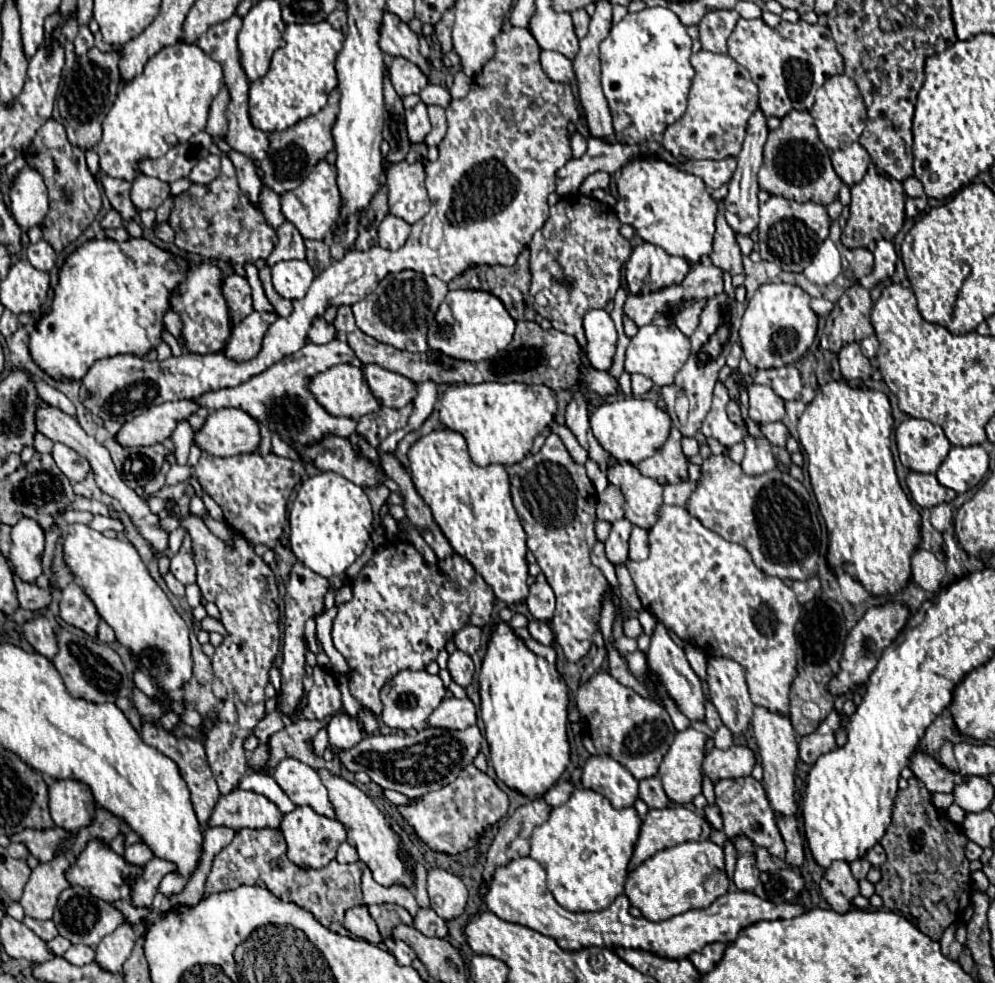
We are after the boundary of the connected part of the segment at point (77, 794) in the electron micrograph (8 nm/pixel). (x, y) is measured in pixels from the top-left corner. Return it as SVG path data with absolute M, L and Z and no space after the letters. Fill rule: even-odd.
M67 778L49 786L49 808L55 824L67 832L87 826L95 812L95 800L85 782Z

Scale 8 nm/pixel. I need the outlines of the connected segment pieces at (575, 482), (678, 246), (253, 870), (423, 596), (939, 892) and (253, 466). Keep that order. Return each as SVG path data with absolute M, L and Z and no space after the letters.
M549 434L543 448L535 456L527 456L523 462L509 466L509 476L511 476L511 498L513 506L521 518L523 530L527 534L527 548L533 552L537 564L541 566L541 572L545 574L549 586L553 588L557 596L557 610L551 620L551 628L555 632L555 638L559 646L565 652L565 658L569 662L581 660L593 642L595 630L599 630L599 618L601 618L601 602L609 594L609 582L605 580L603 572L593 566L589 554L591 546L595 546L595 504L597 504L597 492L591 480L587 478L585 466L577 464L561 438L557 434Z
M639 156L623 166L617 190L617 218L621 224L631 224L645 242L661 246L671 256L685 256L693 264L711 252L717 202L699 176L687 174L655 156Z
M243 828L235 832L235 838L227 848L223 848L215 860L205 882L205 894L225 892L239 888L243 884L255 884L271 890L283 902L295 902L297 906L309 910L323 926L329 928L331 922L341 922L345 910L361 904L361 872L363 862L339 864L333 860L321 870L303 870L289 862L287 846L281 830L277 828Z
M403 538L385 542L383 550L377 550L371 560L361 568L357 578L351 580L353 598L345 604L337 606L337 616L333 620L331 638L333 646L343 654L349 664L349 686L351 694L359 700L359 704L373 714L381 714L383 704L379 700L381 686L393 678L401 670L423 670L429 662L437 658L437 654L445 648L445 644L465 626L473 624L485 628L493 620L493 604L495 594L491 586L483 582L477 570L457 552L449 558L439 560L437 566L431 566L423 560L423 556L415 550L415 546Z
M909 780L909 788L899 790L893 806L893 820L881 838L881 846L887 852L887 862L881 866L883 878L875 884L875 894L883 898L889 910L899 910L905 916L913 916L917 928L933 940L939 940L943 930L959 920L959 898L971 894L971 870L965 858L967 836L959 826L945 818L931 804L931 794L919 782Z
M203 452L195 468L171 464L167 472L167 484L195 478L207 490L207 494L223 508L225 522L233 530L241 532L253 544L265 544L267 548L275 548L287 522L287 498L303 474L303 462L281 458L275 454L237 454L231 458L215 458Z

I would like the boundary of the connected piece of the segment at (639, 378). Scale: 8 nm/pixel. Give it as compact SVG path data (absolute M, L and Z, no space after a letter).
M633 374L631 382L633 382L633 394L635 396L643 396L643 394L647 394L653 388L653 382L647 376L643 376L643 374Z

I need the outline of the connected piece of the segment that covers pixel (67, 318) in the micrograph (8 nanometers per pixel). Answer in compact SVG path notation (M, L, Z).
M109 238L85 242L65 260L59 272L59 286L55 288L51 312L45 314L31 332L29 350L33 360L55 380L81 380L91 364L99 358L115 354L145 356L163 340L163 316L171 308L171 290L175 290L175 286L183 282L187 270L187 260L167 250L161 250L145 238L129 238L125 242L115 242Z

